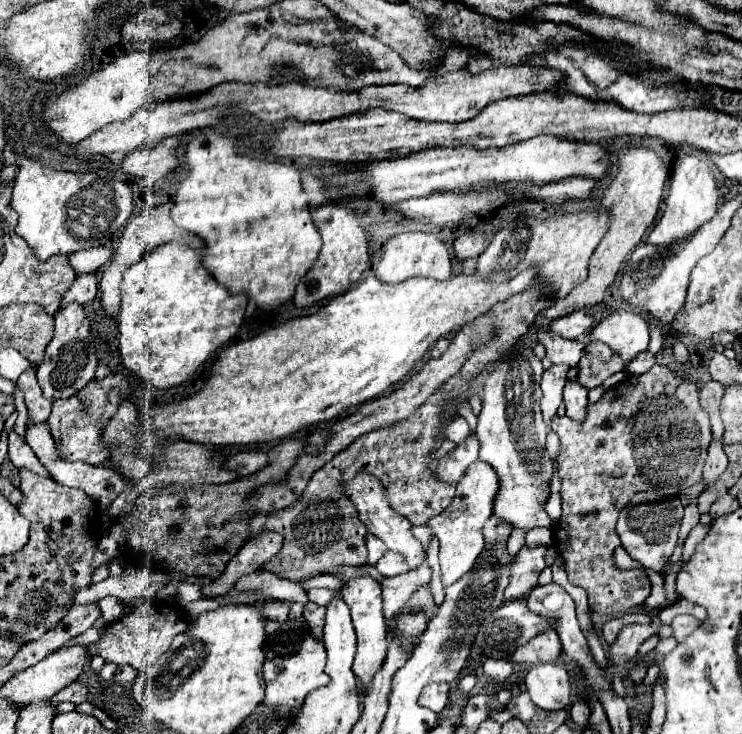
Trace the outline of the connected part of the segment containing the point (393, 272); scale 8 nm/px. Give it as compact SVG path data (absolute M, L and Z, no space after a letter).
M408 232L408 234L398 234L390 238L390 242L384 248L384 256L376 268L378 280L386 284L398 284L402 280L414 278L414 276L424 276L424 278L434 278L434 280L446 280L452 276L452 258L448 254L448 248L442 240L438 240L434 234L424 234L424 232Z

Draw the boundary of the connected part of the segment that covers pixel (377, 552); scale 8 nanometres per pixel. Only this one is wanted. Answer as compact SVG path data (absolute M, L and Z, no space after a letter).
M373 534L366 536L366 546L368 550L368 563L375 565L377 561L387 552L388 548L381 540L378 540Z

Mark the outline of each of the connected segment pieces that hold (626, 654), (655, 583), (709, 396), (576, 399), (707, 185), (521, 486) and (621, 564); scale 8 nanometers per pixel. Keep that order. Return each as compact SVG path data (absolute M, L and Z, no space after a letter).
M648 624L648 626L626 626L614 646L610 646L610 660L612 660L612 686L618 692L618 696L626 696L626 686L624 686L624 674L630 666L630 660L638 654L638 648L642 642L656 634L658 626Z
M645 570L651 584L652 592L646 600L644 600L644 608L646 612L656 612L656 610L662 610L670 604L676 604L676 602L668 602L666 598L666 590L664 590L664 576L661 573L654 572L652 570Z
M708 382L702 386L700 390L699 401L702 404L702 408L708 412L708 416L714 420L718 416L718 408L720 408L720 402L724 396L724 384L720 382Z
M568 382L564 388L564 404L566 404L566 416L580 422L586 420L586 406L588 406L588 390L582 388L582 384Z
M678 156L678 160L674 160L670 182L672 184L670 184L670 196L666 200L666 210L648 236L650 244L662 248L670 248L676 242L688 240L718 210L718 180L716 174L712 172L712 164L702 156Z
M516 346L502 362L486 370L484 376L484 408L478 416L476 436L480 442L480 460L490 464L500 480L492 512L500 522L512 528L532 530L538 526L552 526L554 522L544 510L550 498L554 462L546 450L548 426L540 412L542 362L534 356L532 348Z
M622 546L615 550L614 560L616 566L621 570L634 569L634 567L641 566L639 562L633 560Z

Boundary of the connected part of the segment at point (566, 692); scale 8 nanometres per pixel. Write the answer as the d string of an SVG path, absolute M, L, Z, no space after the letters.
M536 664L526 676L532 702L542 710L562 710L572 704L572 678L564 666Z

